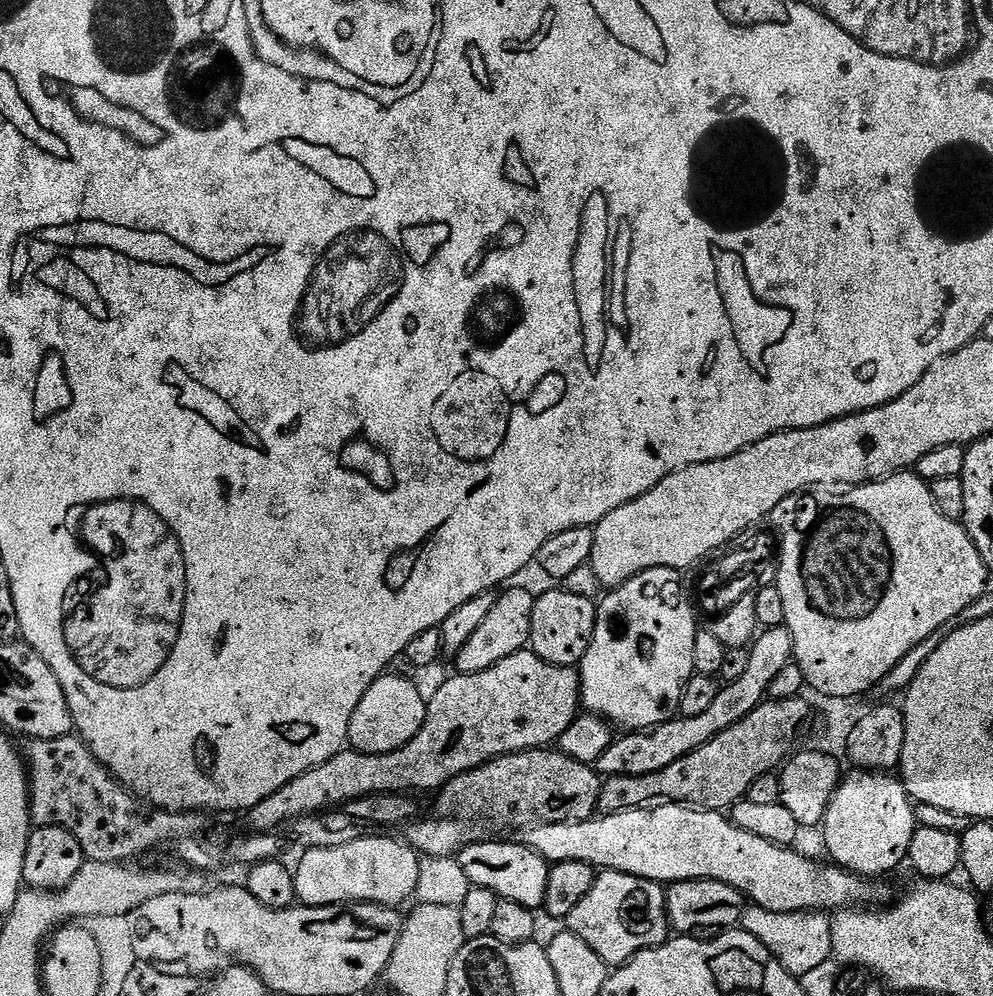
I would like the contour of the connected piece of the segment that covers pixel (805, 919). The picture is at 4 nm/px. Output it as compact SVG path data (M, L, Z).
M755 906L745 907L744 917L739 923L743 931L758 938L778 963L797 978L805 978L832 960L831 925L831 919L823 912L771 912Z

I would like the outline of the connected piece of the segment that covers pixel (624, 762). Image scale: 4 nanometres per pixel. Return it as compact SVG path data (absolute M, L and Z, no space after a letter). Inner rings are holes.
M788 628L763 629L748 648L750 663L742 674L742 678L738 678L738 682L724 684L718 698L714 698L713 704L703 714L697 714L695 718L677 715L676 719L659 724L656 728L643 732L625 731L623 734L617 735L612 744L606 746L602 758L598 758L598 762L594 766L597 773L604 778L654 774L658 770L666 770L666 766L686 758L686 754L706 746L706 742L710 742L718 734L722 734L722 730L730 730L730 726L745 720L758 705L764 703L774 678L778 678L778 674L782 674L782 670L786 670L786 666L793 663L793 650L794 638Z

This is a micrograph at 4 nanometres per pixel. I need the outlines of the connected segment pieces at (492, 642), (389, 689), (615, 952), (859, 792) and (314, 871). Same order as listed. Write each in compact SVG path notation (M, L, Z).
M516 586L505 587L497 595L489 616L483 620L482 626L478 626L478 630L474 630L470 642L466 642L466 646L462 646L462 650L454 658L455 671L459 675L478 674L482 670L490 670L490 666L502 662L502 658L510 658L510 654L518 654L529 647L536 596L524 588L512 587Z
M385 674L378 677L362 694L362 702L358 702L358 710L354 710L354 718L350 718L350 730L348 731L348 744L355 751L366 754L386 754L406 746L414 734L422 726L426 718L425 693L420 693L420 688L412 680L404 676L392 676Z
M604 870L599 873L586 898L570 910L566 917L567 931L578 934L602 962L608 964L609 969L615 970L622 964L635 958L639 952L645 952L648 948L657 948L659 944L667 944L670 939L670 925L668 922L668 907L666 906L666 888L663 883L631 876L625 872Z
M852 770L836 787L822 827L831 863L853 876L884 878L907 861L910 838L914 838L918 825L914 801L895 775Z
M364 834L354 842L346 842L346 846L307 849L294 864L297 901L309 908L331 904L400 906L403 900L411 901L418 886L421 857L411 844L400 840Z

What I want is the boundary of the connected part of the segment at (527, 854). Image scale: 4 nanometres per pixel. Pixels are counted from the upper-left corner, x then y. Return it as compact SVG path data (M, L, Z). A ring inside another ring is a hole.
M485 838L464 847L458 853L458 859L473 888L485 888L501 900L518 902L518 906L533 910L543 909L550 865L527 844L507 844L504 838Z

